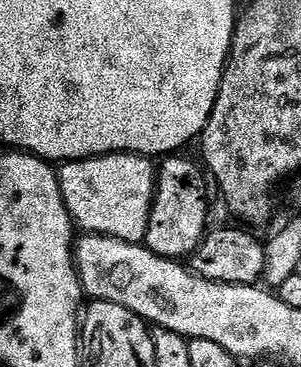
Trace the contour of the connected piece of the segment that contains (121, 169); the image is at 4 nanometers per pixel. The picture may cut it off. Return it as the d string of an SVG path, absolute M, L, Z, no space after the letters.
M113 152L109 156L92 156L86 160L66 160L57 168L57 177L59 190L63 190L63 202L71 214L74 225L82 233L110 236L128 244L144 241L153 195L157 189L157 168L150 157L139 156L135 152Z

